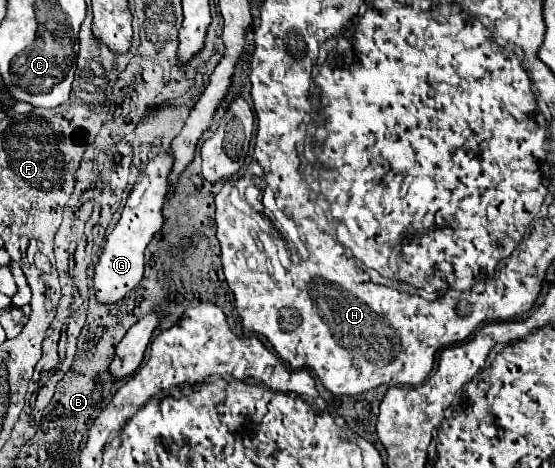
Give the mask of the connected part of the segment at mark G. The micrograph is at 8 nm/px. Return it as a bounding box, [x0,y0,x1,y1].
[94,151,174,303]

